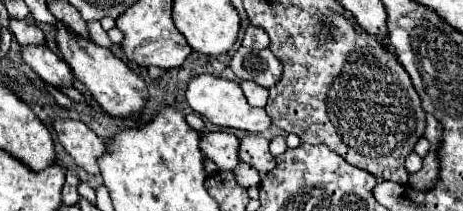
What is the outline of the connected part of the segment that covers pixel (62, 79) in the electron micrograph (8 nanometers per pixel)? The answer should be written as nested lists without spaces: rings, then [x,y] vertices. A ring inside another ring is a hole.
[[[29,46],[29,48],[21,48],[21,52],[23,52],[23,60],[43,78],[43,82],[51,86],[73,86],[75,82],[73,70],[63,58],[53,54],[49,48]]]

